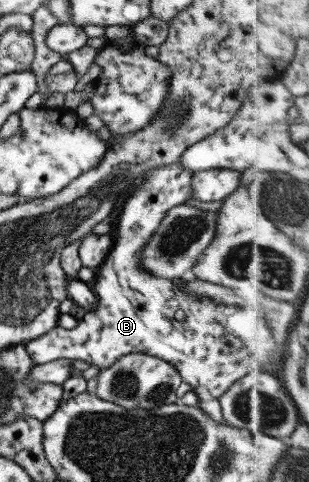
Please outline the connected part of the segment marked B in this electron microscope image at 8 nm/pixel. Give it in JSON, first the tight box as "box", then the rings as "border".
{"box":[25,161,278,423],"border":[[[180,161],[168,166],[157,166],[147,170],[142,187],[135,188],[125,197],[126,203],[120,212],[120,219],[112,227],[113,245],[105,261],[97,268],[96,284],[94,292],[99,298],[99,303],[94,310],[89,310],[82,316],[73,329],[64,329],[56,326],[47,334],[29,340],[25,344],[27,354],[35,364],[46,364],[59,358],[70,360],[83,360],[90,366],[98,366],[104,370],[112,366],[119,358],[132,353],[144,353],[157,356],[168,361],[180,373],[184,383],[191,386],[191,390],[198,396],[198,407],[208,416],[220,423],[225,422],[221,411],[220,397],[237,380],[244,378],[248,372],[264,372],[268,366],[272,366],[278,341],[274,338],[274,332],[266,320],[266,311],[252,304],[247,306],[228,306],[215,300],[198,297],[190,291],[182,291],[182,280],[168,280],[156,277],[147,270],[141,268],[139,258],[142,247],[158,228],[169,208],[182,205],[185,200],[192,198],[191,182],[193,173],[184,168]]]}

